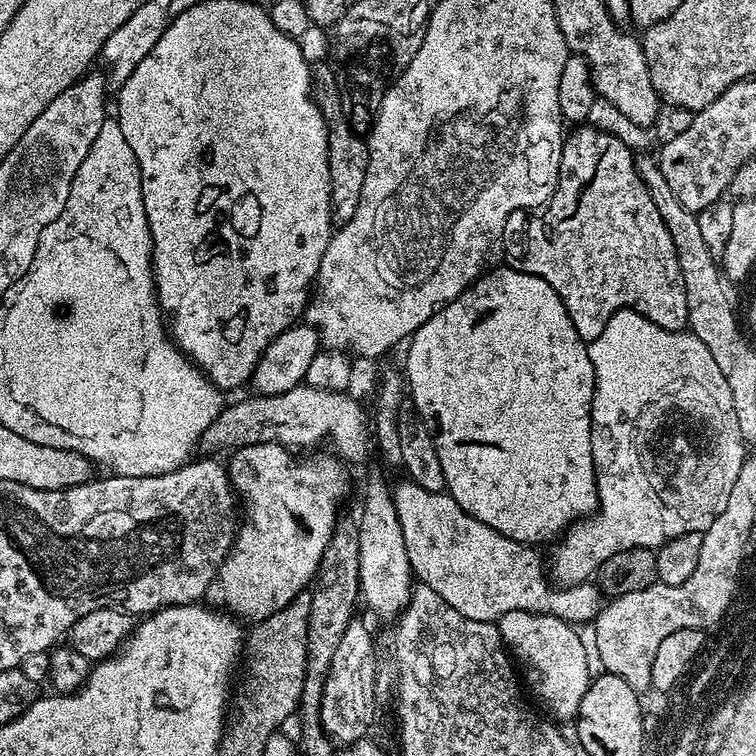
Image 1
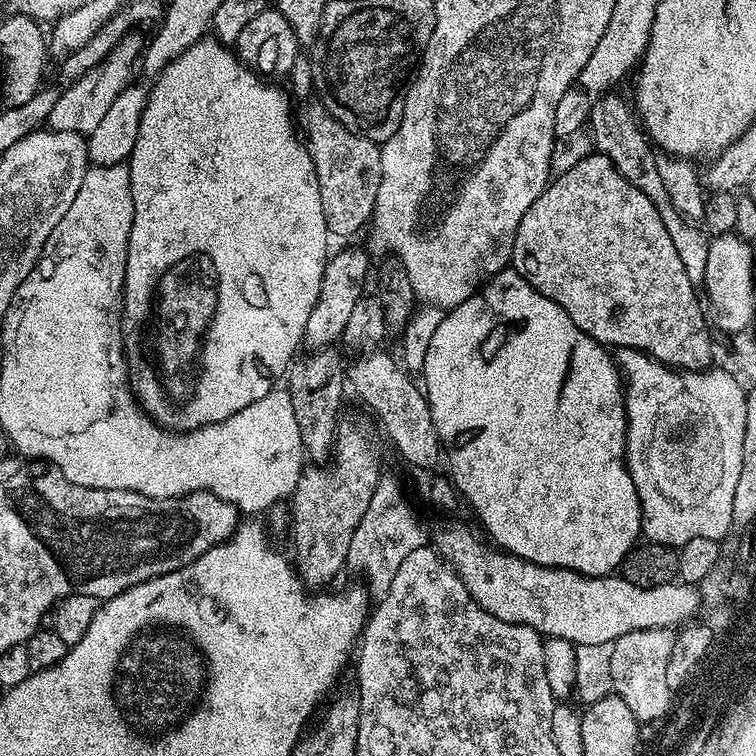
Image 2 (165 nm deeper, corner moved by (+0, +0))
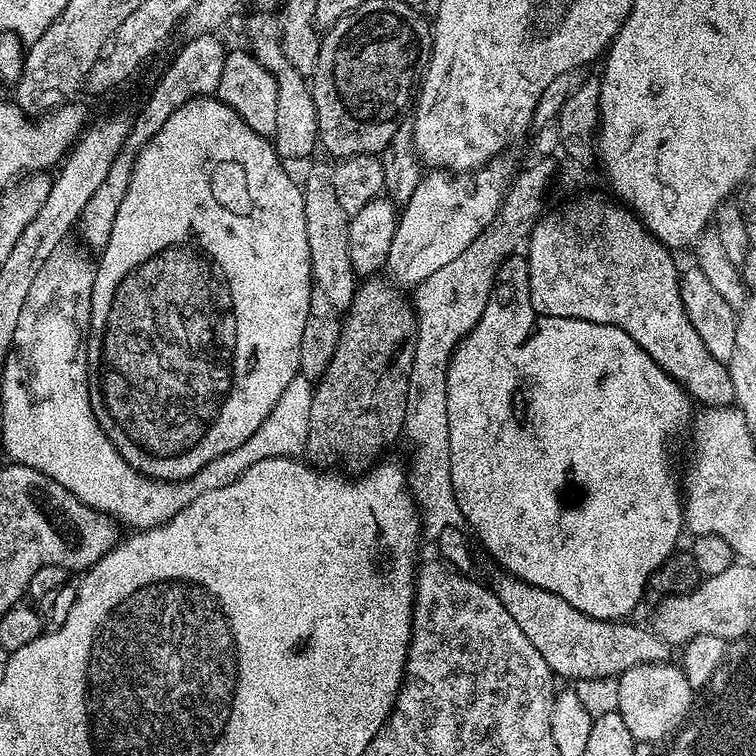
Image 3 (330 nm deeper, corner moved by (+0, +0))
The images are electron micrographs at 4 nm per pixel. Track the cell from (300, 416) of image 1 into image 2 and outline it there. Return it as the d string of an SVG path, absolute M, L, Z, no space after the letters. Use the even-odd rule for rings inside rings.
M440 528L434 541L434 547L445 564L449 564L456 571L458 578L462 580L466 590L470 590L474 602L478 602L482 610L494 614L496 618L502 618L504 622L530 626L544 638L562 638L566 642L582 646L613 644L615 640L622 638L622 634L630 634L634 630L679 629L695 617L692 616L695 612L697 615L701 611L700 593L690 584L673 582L643 588L634 586L634 582L624 579L620 574L583 576L565 568L547 568L485 544L468 528Z

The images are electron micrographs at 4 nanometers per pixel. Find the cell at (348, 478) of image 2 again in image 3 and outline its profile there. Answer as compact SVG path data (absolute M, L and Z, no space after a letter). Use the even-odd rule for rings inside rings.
M368 278L357 287L340 321L340 337L330 366L326 366L312 389L306 456L313 465L336 466L339 460L345 460L348 464L368 466L381 455L383 448L401 439L416 341L416 310L413 301L404 296L407 295L401 289L384 278Z

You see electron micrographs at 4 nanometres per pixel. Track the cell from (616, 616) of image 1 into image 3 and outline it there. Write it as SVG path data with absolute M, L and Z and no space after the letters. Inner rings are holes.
M672 662L639 664L626 670L618 678L617 690L620 717L636 741L667 741L685 723L694 707L692 687L686 682L683 667L675 668Z

